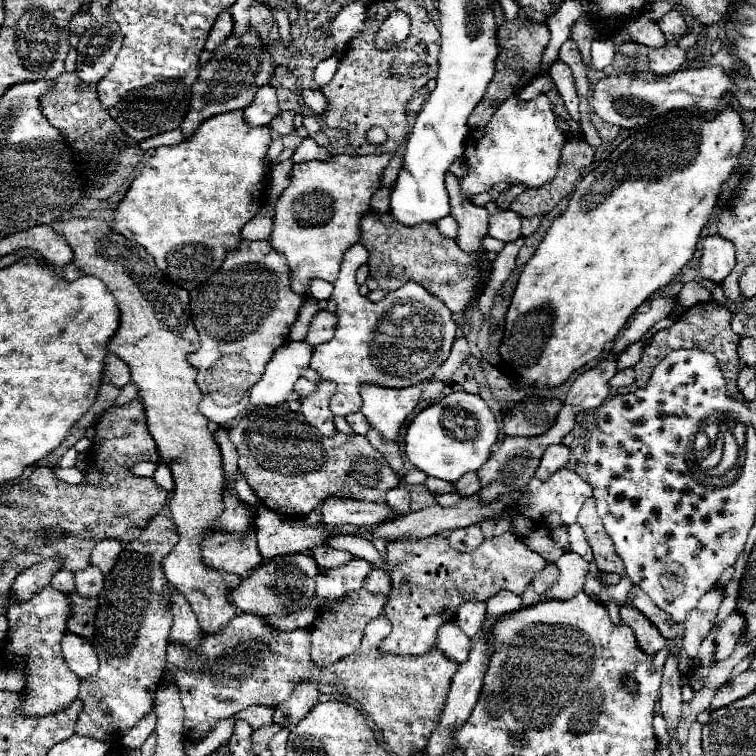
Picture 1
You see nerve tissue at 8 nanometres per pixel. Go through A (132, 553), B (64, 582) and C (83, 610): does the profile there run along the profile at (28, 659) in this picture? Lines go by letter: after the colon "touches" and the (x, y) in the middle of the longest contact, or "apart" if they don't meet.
A: touches (78, 688)
B: touches (59, 590)
C: touches (69, 613)

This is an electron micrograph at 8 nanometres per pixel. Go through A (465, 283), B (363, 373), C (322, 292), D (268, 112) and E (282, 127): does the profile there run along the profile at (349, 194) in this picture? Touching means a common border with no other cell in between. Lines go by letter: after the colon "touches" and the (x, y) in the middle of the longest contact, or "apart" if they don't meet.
A: touches (359, 227)
B: touches (341, 262)
C: touches (320, 279)
D: apart
E: apart

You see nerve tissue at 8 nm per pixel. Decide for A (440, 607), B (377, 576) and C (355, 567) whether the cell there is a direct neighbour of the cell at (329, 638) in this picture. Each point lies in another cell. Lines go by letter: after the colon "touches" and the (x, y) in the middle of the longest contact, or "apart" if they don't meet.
A: touches (384, 606)
B: touches (374, 592)
C: touches (341, 599)

